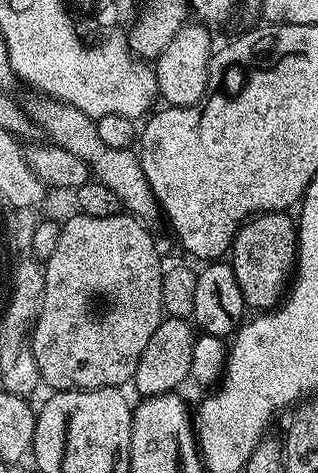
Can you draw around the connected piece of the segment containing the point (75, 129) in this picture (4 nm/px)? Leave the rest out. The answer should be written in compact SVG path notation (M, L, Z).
M32 95L32 98L26 101L26 110L44 129L51 144L70 151L70 155L78 155L78 159L82 159L82 163L88 165L95 180L101 181L106 187L110 187L110 191L114 191L114 195L118 195L121 206L131 216L145 223L152 223L156 216L161 216L162 210L156 204L156 197L144 177L139 156L132 149L106 147L106 143L98 139L93 118L77 108L70 107L64 101L53 101L51 97L43 95Z

